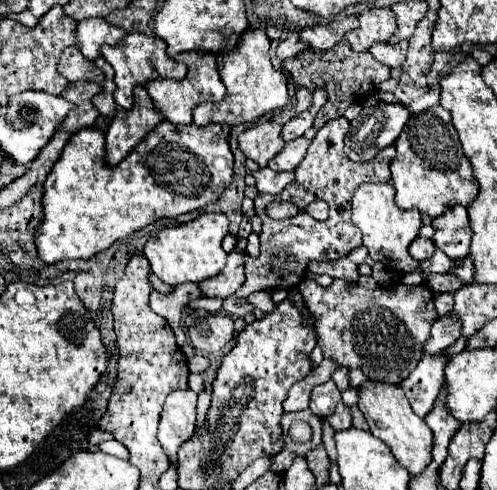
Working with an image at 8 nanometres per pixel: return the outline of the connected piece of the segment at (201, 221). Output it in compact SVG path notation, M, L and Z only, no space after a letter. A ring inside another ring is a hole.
M202 213L200 217L196 217L188 223L182 223L182 225L176 225L176 227L166 227L156 237L150 237L144 245L144 255L150 261L152 273L158 279L162 279L166 285L174 287L174 285L180 285L180 283L186 283L186 281L200 283L206 277L214 277L216 273L220 273L222 267L226 265L226 253L220 245L226 235L228 235L228 217L224 213Z

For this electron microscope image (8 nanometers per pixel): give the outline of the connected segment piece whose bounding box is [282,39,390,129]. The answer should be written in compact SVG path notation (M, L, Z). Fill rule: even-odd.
M342 39L338 45L334 45L334 49L328 51L320 51L320 49L306 49L302 51L298 57L286 59L282 63L282 67L292 75L292 81L296 83L296 87L308 87L310 91L316 87L326 89L328 93L328 105L324 105L314 121L314 127L324 127L330 119L342 117L346 107L352 103L358 103L360 99L364 99L368 93L376 91L376 87L390 79L390 67L388 65L378 65L378 61L374 61L374 57L370 57L370 53L354 53L354 49L350 49L350 43L346 39Z

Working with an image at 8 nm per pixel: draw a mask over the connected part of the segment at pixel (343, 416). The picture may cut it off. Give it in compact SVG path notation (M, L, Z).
M338 403L334 413L328 417L330 425L336 429L336 431L344 431L344 429L350 429L352 427L352 415L350 415L350 409L346 403Z

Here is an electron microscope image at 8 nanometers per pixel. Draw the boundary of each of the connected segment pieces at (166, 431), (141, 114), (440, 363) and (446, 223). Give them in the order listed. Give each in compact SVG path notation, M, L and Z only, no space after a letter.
M172 391L164 403L164 411L160 417L160 431L158 439L162 449L168 457L178 455L182 443L186 443L194 431L196 421L196 393L186 391Z
M134 89L134 107L130 111L118 109L114 121L106 131L106 163L118 165L158 123L162 115L154 109L146 89Z
M444 353L436 357L422 355L418 367L400 383L404 389L414 413L418 417L426 417L438 399L438 393L444 385L444 367L450 359Z
M456 205L454 209L448 209L446 213L432 219L434 227L434 245L442 249L452 261L464 259L468 255L470 247L470 225L468 225L468 213L466 207Z

